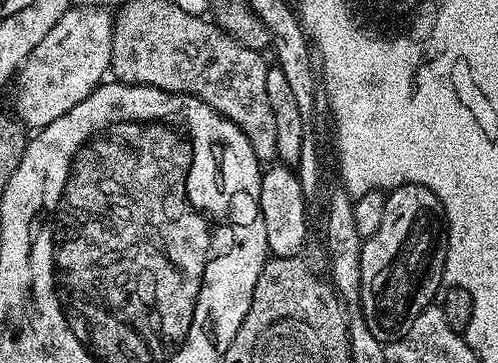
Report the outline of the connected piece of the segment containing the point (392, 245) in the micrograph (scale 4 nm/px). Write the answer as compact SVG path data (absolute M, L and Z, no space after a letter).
M401 185L386 193L384 220L376 235L363 240L360 255L362 314L368 323L368 331L372 331L378 341L389 343L408 335L412 323L416 323L416 315L420 315L420 311L428 308L439 296L444 285L442 272L446 262L446 230L446 216L440 199L436 199L428 187Z

